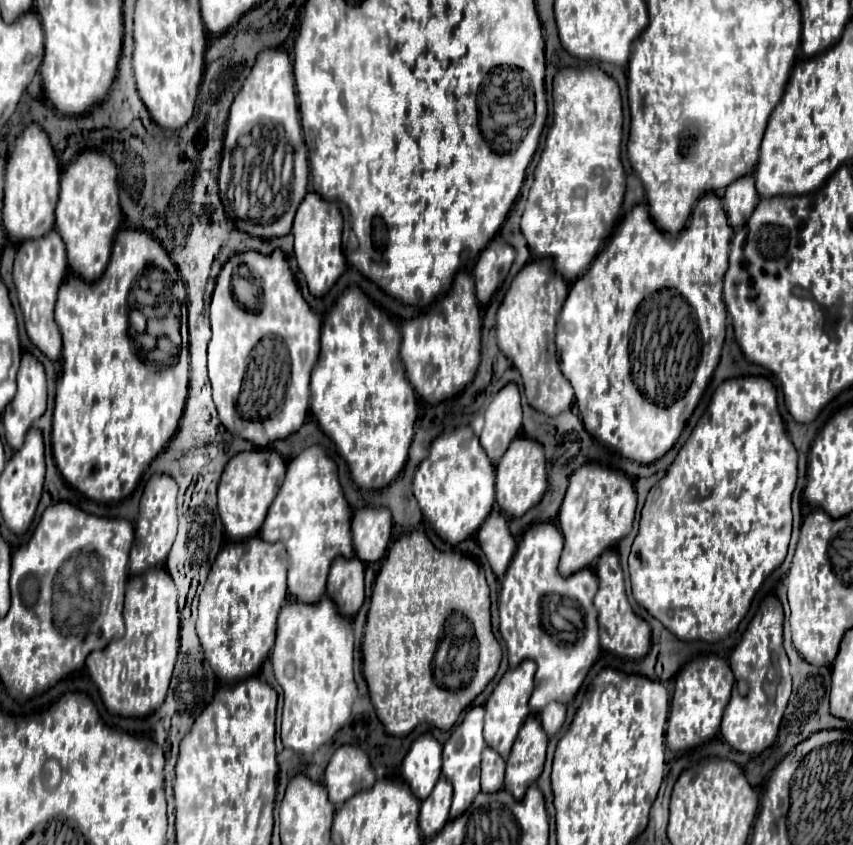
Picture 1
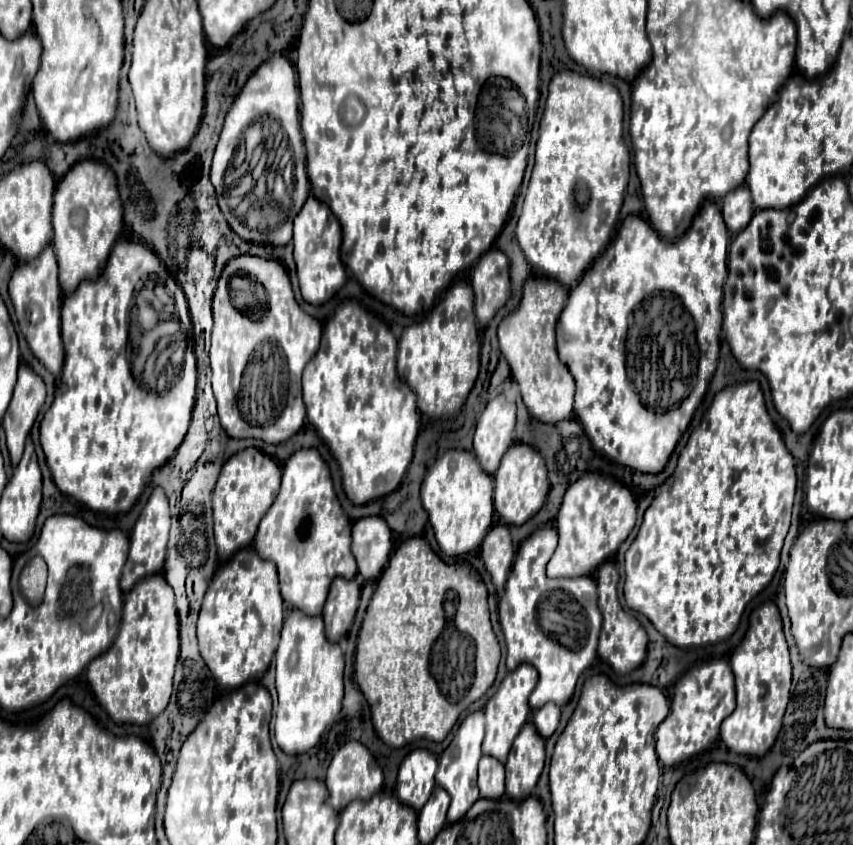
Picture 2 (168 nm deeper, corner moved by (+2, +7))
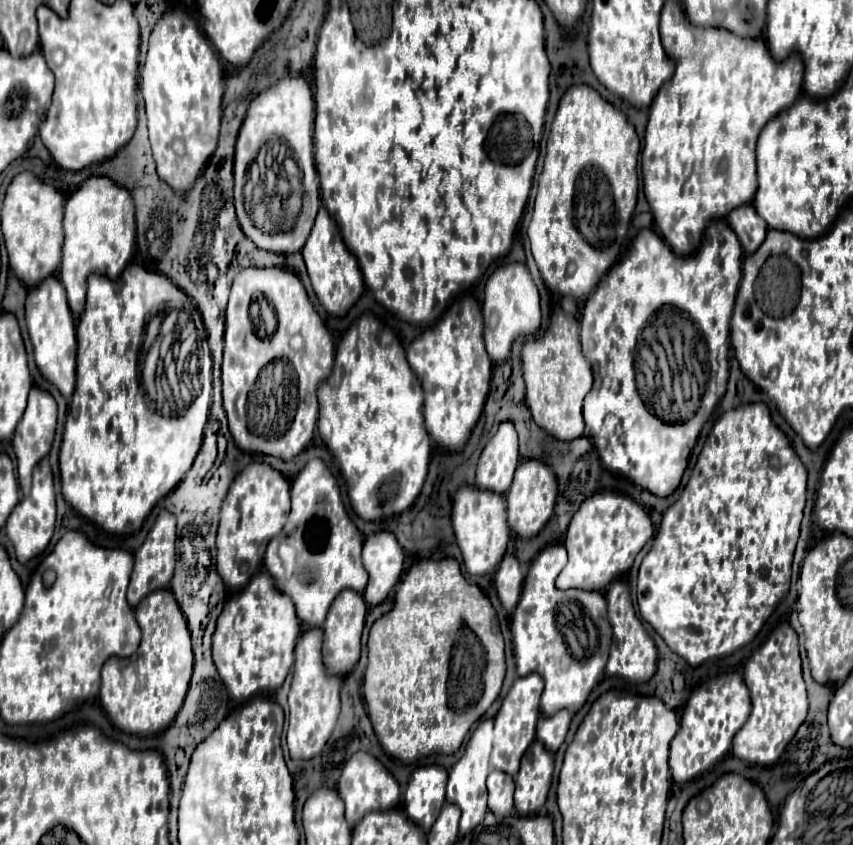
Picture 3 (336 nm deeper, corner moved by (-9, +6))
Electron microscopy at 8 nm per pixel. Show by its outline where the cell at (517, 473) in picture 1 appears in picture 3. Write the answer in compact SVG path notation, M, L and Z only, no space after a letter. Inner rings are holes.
M523 459L515 471L513 483L505 495L507 499L507 515L509 515L509 525L515 535L529 539L537 535L543 525L549 521L555 509L555 499L557 499L557 477L553 475L551 467L545 467L545 463L537 463L537 459Z

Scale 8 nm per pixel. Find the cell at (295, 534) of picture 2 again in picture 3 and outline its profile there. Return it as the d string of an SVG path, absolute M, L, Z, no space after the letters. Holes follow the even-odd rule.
M311 459L291 483L287 537L273 539L265 553L265 571L275 579L277 587L293 599L297 617L303 623L309 627L323 625L333 599L343 589L353 589L357 593L365 591L367 571L361 563L361 547L363 535L345 511L337 481L323 459ZM283 547L295 551L295 561L289 563L289 567L281 557Z

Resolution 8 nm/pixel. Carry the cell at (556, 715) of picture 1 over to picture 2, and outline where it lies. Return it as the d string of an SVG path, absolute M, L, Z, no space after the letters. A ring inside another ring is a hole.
M546 704L546 706L542 706L542 710L536 710L536 712L534 712L532 722L534 722L536 732L546 740L546 738L550 738L550 736L556 732L556 728L558 728L560 708L554 706L554 704Z

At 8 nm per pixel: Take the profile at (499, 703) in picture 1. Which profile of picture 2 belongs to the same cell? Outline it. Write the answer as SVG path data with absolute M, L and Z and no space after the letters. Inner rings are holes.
M530 664L518 666L518 670L508 672L508 676L502 680L498 692L488 700L488 704L484 708L484 714L486 714L486 736L484 736L484 742L482 742L484 754L488 754L488 756L492 756L500 762L506 762L506 756L512 748L516 734L520 732L520 728L528 720L528 714L530 714L528 696L534 690L536 682L538 682L538 672Z

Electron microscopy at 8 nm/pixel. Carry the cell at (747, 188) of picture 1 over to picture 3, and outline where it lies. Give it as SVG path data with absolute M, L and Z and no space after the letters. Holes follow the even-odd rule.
M753 203L735 207L729 213L729 225L733 227L735 235L739 237L745 255L751 255L765 241L767 223L765 223L765 219L761 219L761 215L757 215L757 209L753 207Z

